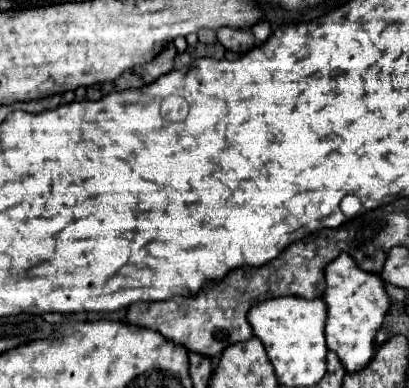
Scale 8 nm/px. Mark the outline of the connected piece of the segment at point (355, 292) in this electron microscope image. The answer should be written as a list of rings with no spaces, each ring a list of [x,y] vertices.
[[[341,252],[339,258],[325,266],[325,294],[327,322],[325,338],[327,348],[333,350],[347,372],[357,372],[367,366],[375,354],[375,334],[383,324],[385,312],[389,310],[389,296],[385,292],[385,282],[377,274],[363,272],[349,254]]]

